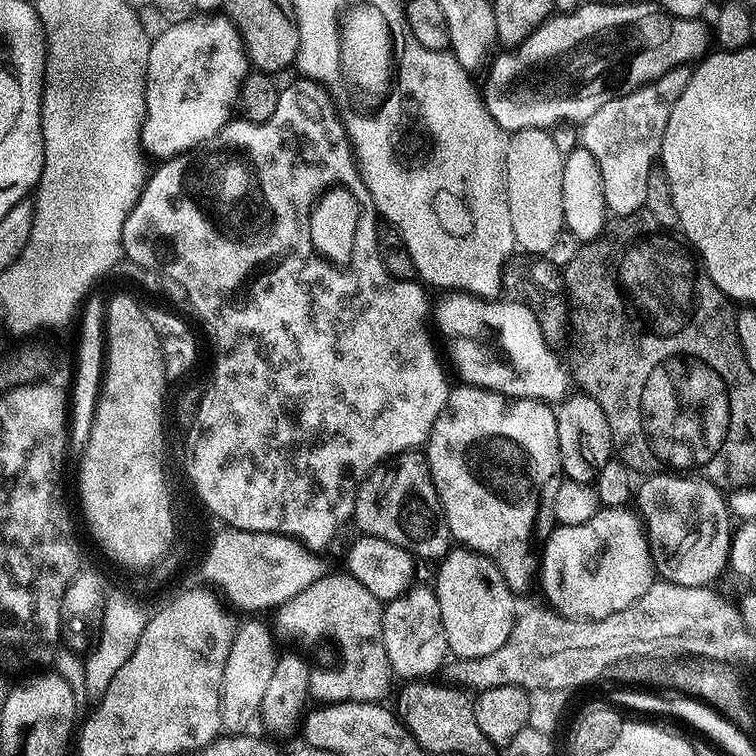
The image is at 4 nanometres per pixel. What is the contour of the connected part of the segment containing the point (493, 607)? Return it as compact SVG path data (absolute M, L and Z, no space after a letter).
M463 546L453 547L443 560L439 561L436 572L434 591L438 598L438 606L442 610L442 626L446 630L446 642L449 653L453 657L460 656L461 661L477 660L486 654L494 654L498 646L502 646L510 638L510 630L516 625L518 607L517 597L506 586L506 578L498 570L498 566L481 552L472 552Z

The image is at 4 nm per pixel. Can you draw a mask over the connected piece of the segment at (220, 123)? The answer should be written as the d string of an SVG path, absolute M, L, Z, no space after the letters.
M196 14L191 20L181 24L169 24L168 28L156 40L152 41L146 62L146 110L144 111L144 122L140 125L140 146L143 155L148 158L153 156L156 162L172 160L175 156L182 156L190 149L197 148L200 144L205 144L210 138L214 138L214 134L218 134L218 130L222 130L225 124L233 119L240 83L244 81L249 71L250 65L248 56L244 53L244 43L241 42L236 27L233 26L232 21L227 16L217 14L217 16L204 17L202 14Z

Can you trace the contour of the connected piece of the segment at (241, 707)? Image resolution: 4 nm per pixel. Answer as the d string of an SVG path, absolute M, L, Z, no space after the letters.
M248 618L236 629L236 637L230 646L230 658L226 658L226 670L222 674L222 694L220 709L222 710L223 731L228 734L244 734L261 715L262 698L266 694L266 686L274 675L274 666L278 655L276 640L272 632L263 624L263 619Z

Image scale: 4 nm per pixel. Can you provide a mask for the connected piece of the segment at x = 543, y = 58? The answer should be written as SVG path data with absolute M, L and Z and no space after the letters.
M581 3L572 12L549 16L522 43L500 50L504 52L497 51L491 57L488 77L482 83L484 105L490 118L508 134L551 130L565 122L583 125L606 102L654 82L670 70L699 61L710 48L710 28L704 22L700 18L687 20L672 16L663 7L655 8L652 4Z

